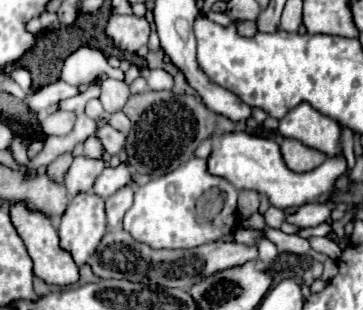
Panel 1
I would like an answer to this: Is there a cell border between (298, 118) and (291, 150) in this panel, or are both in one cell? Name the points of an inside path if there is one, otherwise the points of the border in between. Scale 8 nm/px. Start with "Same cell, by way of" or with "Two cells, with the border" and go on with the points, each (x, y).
Two cells, with the border (278, 135), (299, 140), (304, 146), (309, 146), (323, 152), (327, 158)

